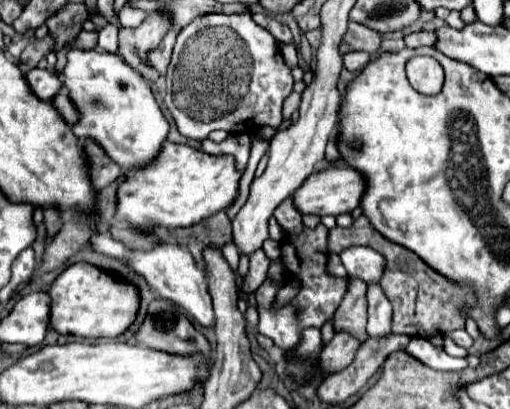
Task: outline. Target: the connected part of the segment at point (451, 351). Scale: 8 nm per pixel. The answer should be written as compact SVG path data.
M445 334L445 335L443 335L443 339L444 339L443 349L445 350L445 352L447 352L447 354L454 356L454 357L466 357L467 356L467 354L468 354L467 350L457 346L453 342L453 340L451 340L451 338L449 338L449 336L447 336Z

